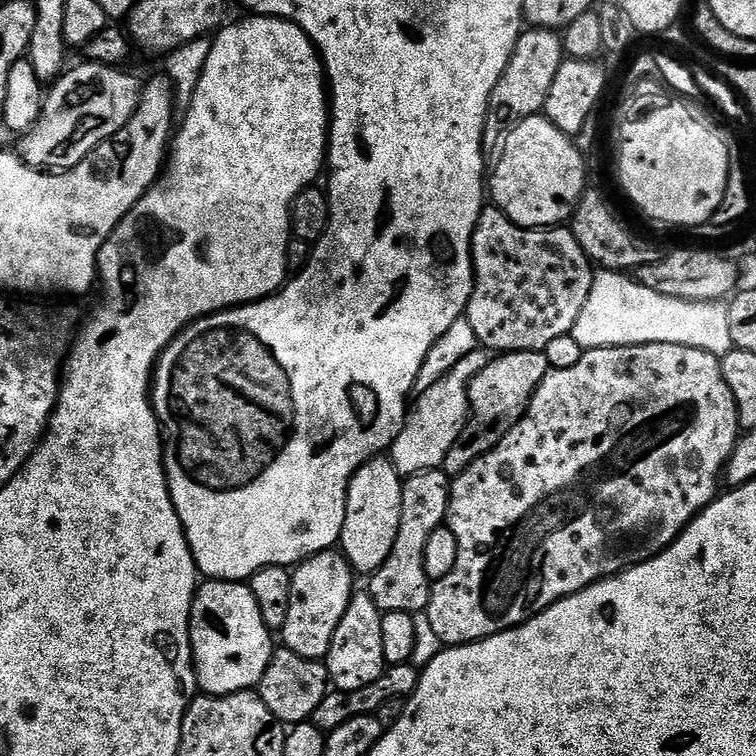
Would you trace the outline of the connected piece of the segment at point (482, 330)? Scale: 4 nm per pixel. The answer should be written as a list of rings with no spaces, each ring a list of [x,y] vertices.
[[[485,206],[474,226],[472,270],[472,292],[465,319],[470,322],[481,347],[501,353],[541,352],[562,336],[567,337],[589,296],[594,275],[592,261],[567,227],[553,226],[547,230],[522,228],[495,206]]]

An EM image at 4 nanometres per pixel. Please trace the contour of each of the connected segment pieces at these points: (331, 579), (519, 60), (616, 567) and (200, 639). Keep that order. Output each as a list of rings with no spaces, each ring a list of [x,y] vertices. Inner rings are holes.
[[[329,550],[295,565],[291,574],[290,618],[286,618],[282,633],[283,647],[302,658],[323,661],[330,650],[334,630],[338,630],[338,622],[352,601],[354,573],[339,551]]]
[[[535,26],[521,31],[518,42],[514,46],[514,54],[498,86],[494,86],[490,94],[484,127],[485,149],[492,150],[495,144],[496,147],[503,145],[510,126],[521,124],[526,118],[543,113],[544,103],[550,94],[550,86],[554,86],[554,74],[558,74],[565,59],[564,42],[559,31]]]
[[[677,344],[589,348],[581,356],[584,357],[574,361],[569,368],[553,367],[548,371],[530,402],[528,413],[505,434],[498,446],[477,458],[462,475],[451,481],[446,528],[456,539],[456,561],[440,581],[437,579],[433,583],[432,597],[426,609],[430,626],[434,626],[434,634],[438,634],[441,645],[475,644],[497,636],[499,632],[518,628],[546,611],[551,604],[557,604],[600,580],[619,576],[635,564],[653,560],[658,553],[665,552],[692,523],[692,519],[699,516],[718,495],[716,483],[721,483],[722,473],[742,432],[736,399],[722,374],[721,357]]]
[[[208,580],[201,583],[196,590],[196,597],[192,600],[192,617],[190,618],[190,642],[192,643],[192,662],[196,669],[196,683],[201,693],[210,696],[229,696],[235,692],[246,692],[259,685],[262,674],[270,662],[274,651],[273,633],[269,632],[266,622],[262,622],[262,613],[258,611],[258,602],[254,602],[254,594],[249,590],[247,583],[234,580]]]

